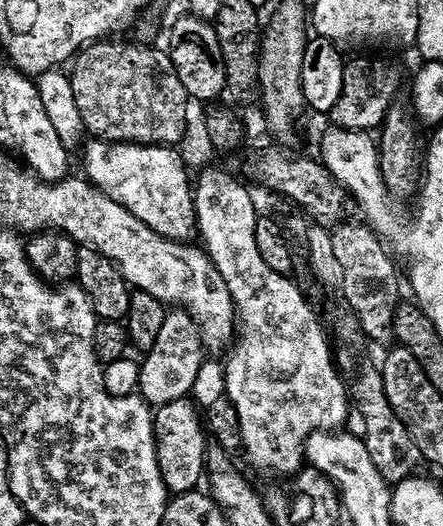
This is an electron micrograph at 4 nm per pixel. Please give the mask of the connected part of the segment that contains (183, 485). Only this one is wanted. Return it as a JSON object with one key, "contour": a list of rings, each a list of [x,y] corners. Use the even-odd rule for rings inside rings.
{"contour":[[[185,397],[164,403],[155,408],[152,417],[158,469],[164,488],[172,495],[197,490],[206,475],[206,428],[201,412],[196,412],[196,407],[190,400],[191,398]]]}

